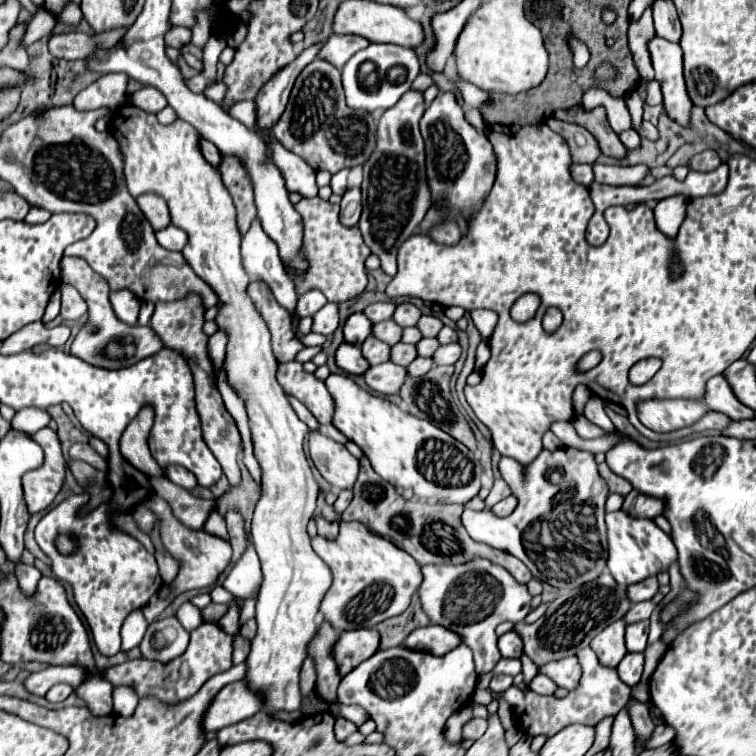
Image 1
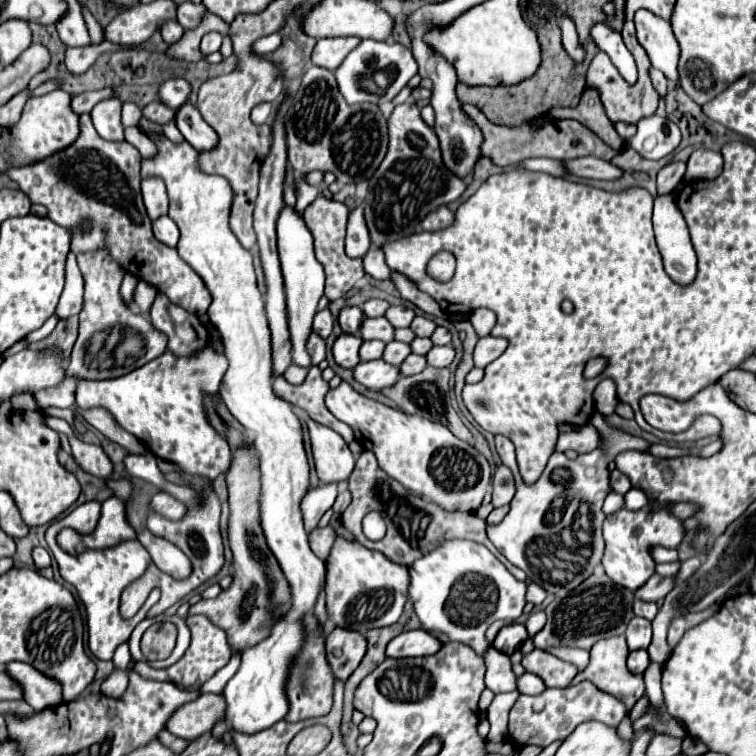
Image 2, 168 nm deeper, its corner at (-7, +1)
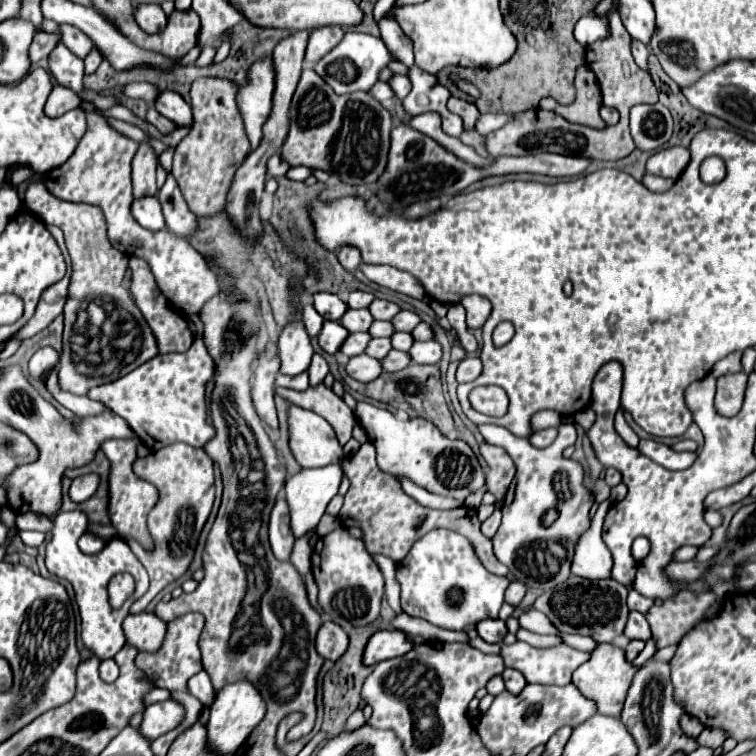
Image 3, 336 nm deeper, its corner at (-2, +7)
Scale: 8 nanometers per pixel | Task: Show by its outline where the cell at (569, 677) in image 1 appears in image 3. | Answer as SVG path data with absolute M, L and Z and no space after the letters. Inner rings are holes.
M516 641L514 645L502 645L502 659L506 667L518 669L528 683L566 685L570 683L572 671L588 659L588 653L568 645L534 649L528 643Z

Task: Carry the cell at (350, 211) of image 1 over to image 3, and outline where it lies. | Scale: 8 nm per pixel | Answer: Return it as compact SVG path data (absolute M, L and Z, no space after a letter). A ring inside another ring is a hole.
M342 245L340 249L338 249L338 259L340 259L340 263L348 269L348 271L356 271L358 269L358 265L360 265L360 261L362 261L362 255L360 255L360 249L356 249L356 247L352 247L352 245Z

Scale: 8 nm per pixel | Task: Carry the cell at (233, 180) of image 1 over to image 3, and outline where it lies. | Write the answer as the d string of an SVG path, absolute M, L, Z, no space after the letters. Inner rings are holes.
M198 77L190 89L194 125L176 147L172 175L176 177L190 209L198 217L212 217L226 211L226 197L236 169L250 153L250 141L236 103L238 89L240 87L234 81L220 77Z

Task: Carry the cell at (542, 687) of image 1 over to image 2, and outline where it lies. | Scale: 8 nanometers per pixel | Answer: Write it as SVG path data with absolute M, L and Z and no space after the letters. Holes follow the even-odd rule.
M523 673L517 679L517 689L519 689L519 693L525 693L525 695L539 695L545 689L545 683L541 681L541 677L537 677L533 673Z

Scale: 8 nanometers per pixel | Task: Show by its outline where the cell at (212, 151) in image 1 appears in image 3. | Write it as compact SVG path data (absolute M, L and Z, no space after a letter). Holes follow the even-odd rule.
M162 91L156 99L156 109L164 117L168 117L176 127L190 127L194 121L190 105L182 99L180 93L174 91Z

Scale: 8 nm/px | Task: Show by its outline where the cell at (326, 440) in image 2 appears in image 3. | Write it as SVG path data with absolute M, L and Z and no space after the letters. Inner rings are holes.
M290 405L288 423L290 449L304 469L332 465L344 459L342 445L338 443L332 425L320 415Z

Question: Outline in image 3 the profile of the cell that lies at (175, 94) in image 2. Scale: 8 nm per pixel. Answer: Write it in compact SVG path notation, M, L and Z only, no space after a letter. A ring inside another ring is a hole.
M132 83L132 85L126 85L124 87L124 93L128 97L140 97L144 101L156 101L156 97L160 95L160 89L152 83Z

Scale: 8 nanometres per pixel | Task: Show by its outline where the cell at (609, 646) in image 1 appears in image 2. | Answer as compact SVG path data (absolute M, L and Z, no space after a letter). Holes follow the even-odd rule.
M611 637L611 639L601 639L595 643L595 647L591 647L591 659L589 659L589 665L585 667L585 671L581 671L575 679L573 679L573 685L579 683L579 681L591 681L599 691L605 691L617 699L621 699L621 703L625 703L627 707L627 713L625 713L625 721L619 723L617 727L617 733L619 737L623 739L633 739L633 729L631 729L631 719L629 719L629 713L633 709L633 705L645 695L645 681L643 681L643 675L637 675L637 673L631 673L627 669L627 643L623 637Z

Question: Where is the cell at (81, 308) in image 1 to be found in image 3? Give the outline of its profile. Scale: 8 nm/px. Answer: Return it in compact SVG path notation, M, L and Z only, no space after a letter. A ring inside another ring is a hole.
M48 225L48 229L52 231L52 236L56 237L56 241L58 241L58 245L60 245L60 249L62 249L67 264L67 271L62 281L58 281L56 285L48 287L48 289L42 293L40 305L36 307L36 313L34 313L32 321L28 321L28 325L24 325L24 329L14 335L14 337L18 337L18 339L28 339L28 337L36 335L38 331L42 331L44 327L48 327L48 325L62 313L62 309L64 309L64 305L66 305L68 283L70 283L72 273L71 259L66 245L64 245L64 233L62 233L62 230L53 225Z

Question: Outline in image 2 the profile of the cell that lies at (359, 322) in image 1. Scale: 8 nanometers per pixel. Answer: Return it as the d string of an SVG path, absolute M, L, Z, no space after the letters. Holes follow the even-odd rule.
M343 307L337 317L343 333L351 333L351 335L359 335L361 319L363 319L363 311L359 307Z

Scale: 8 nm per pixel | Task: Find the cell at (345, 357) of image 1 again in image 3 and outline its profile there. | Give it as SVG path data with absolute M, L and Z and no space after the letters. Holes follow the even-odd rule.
M326 321L326 323L324 323L324 329L320 331L318 343L320 343L320 347L322 347L326 353L334 355L334 353L340 351L340 347L342 347L342 343L346 341L348 335L350 335L350 333L348 333L340 323Z

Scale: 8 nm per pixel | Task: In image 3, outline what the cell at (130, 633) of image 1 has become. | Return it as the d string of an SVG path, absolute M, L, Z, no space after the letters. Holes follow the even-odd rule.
M104 659L100 663L100 677L106 683L112 683L112 681L118 679L118 665L116 665L114 659Z

